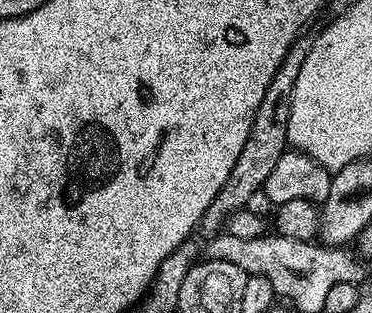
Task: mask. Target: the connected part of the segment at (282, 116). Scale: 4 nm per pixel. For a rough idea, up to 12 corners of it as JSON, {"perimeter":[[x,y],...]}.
{"perimeter":[[300,36],[257,104],[245,148],[201,216],[214,236],[263,189],[289,148],[297,72]]}

